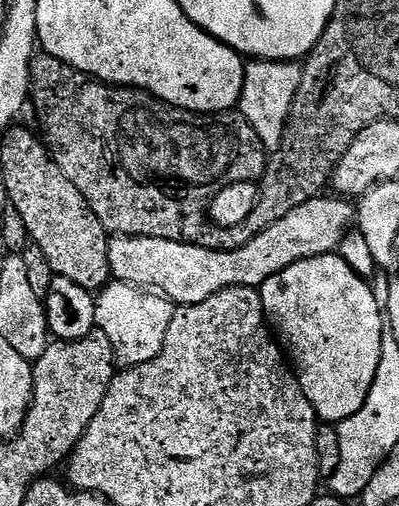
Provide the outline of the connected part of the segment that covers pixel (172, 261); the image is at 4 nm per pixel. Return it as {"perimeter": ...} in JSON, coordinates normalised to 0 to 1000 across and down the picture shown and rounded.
{"perimeter":[[[815,385],[789,387],[787,393],[762,399],[762,407],[742,407],[742,415],[732,415],[732,423],[712,423],[712,431],[702,431],[702,439],[672,447],[672,455],[642,462],[642,470],[632,470],[632,478],[579,498],[549,494],[536,486],[506,490],[499,482],[454,482],[416,470],[286,466],[268,486],[268,510],[276,512],[283,551],[308,561],[363,565],[368,571],[414,585],[441,605],[499,601],[564,569],[654,571],[659,557],[682,549],[682,542],[702,542],[702,534],[712,534],[742,518],[794,506],[825,506],[850,496],[857,474],[890,441],[892,411],[867,391],[817,393]]]}

